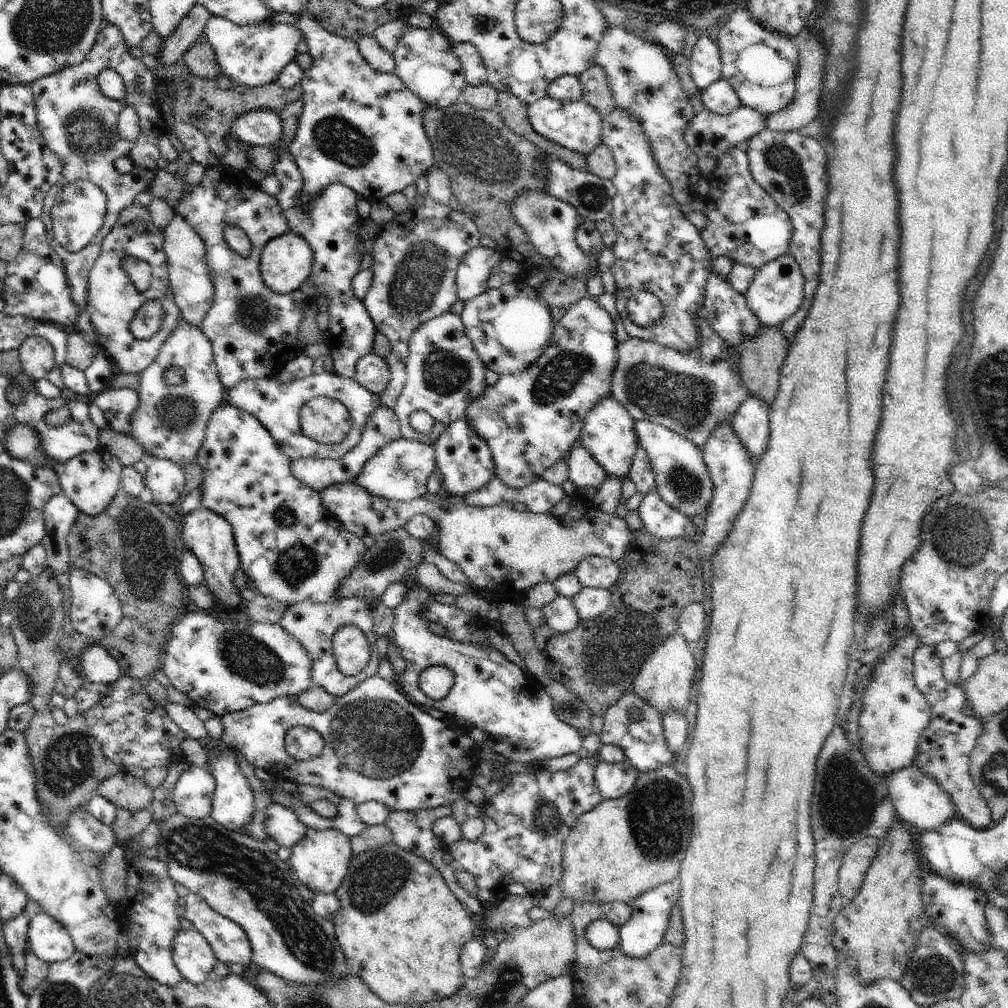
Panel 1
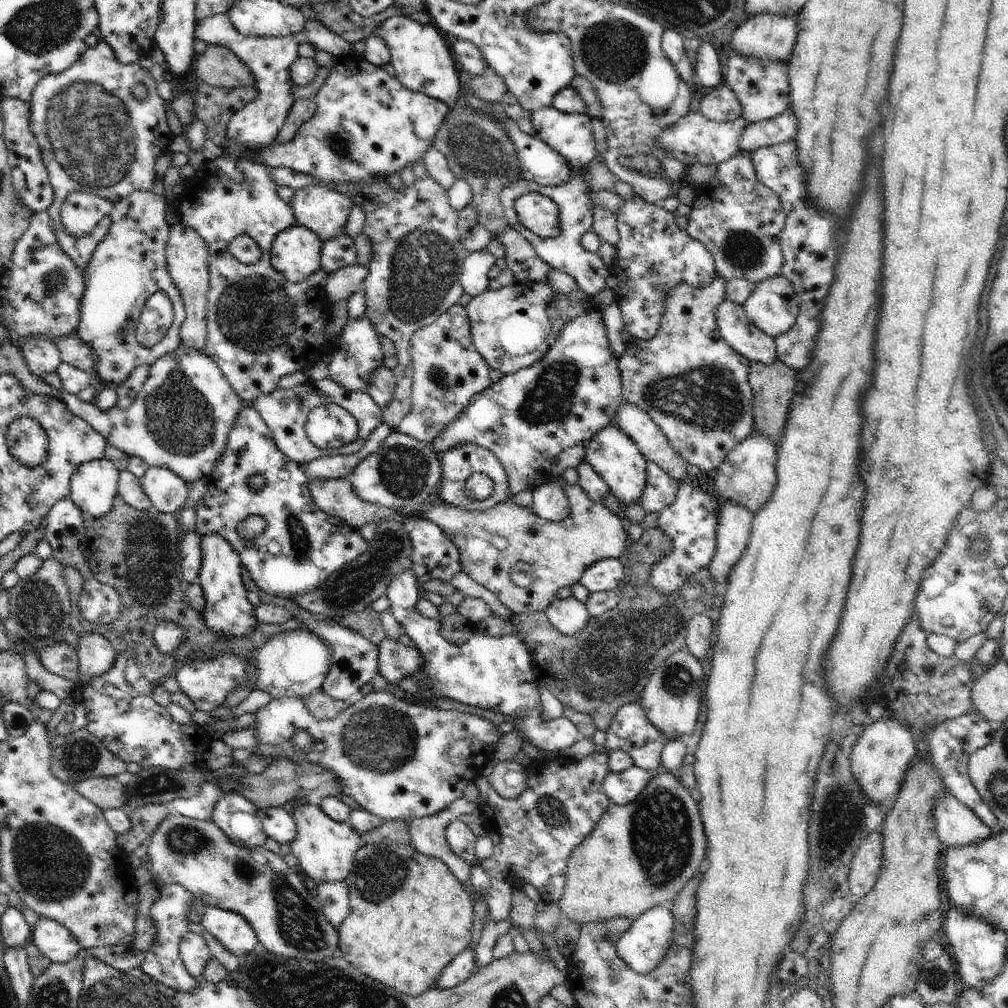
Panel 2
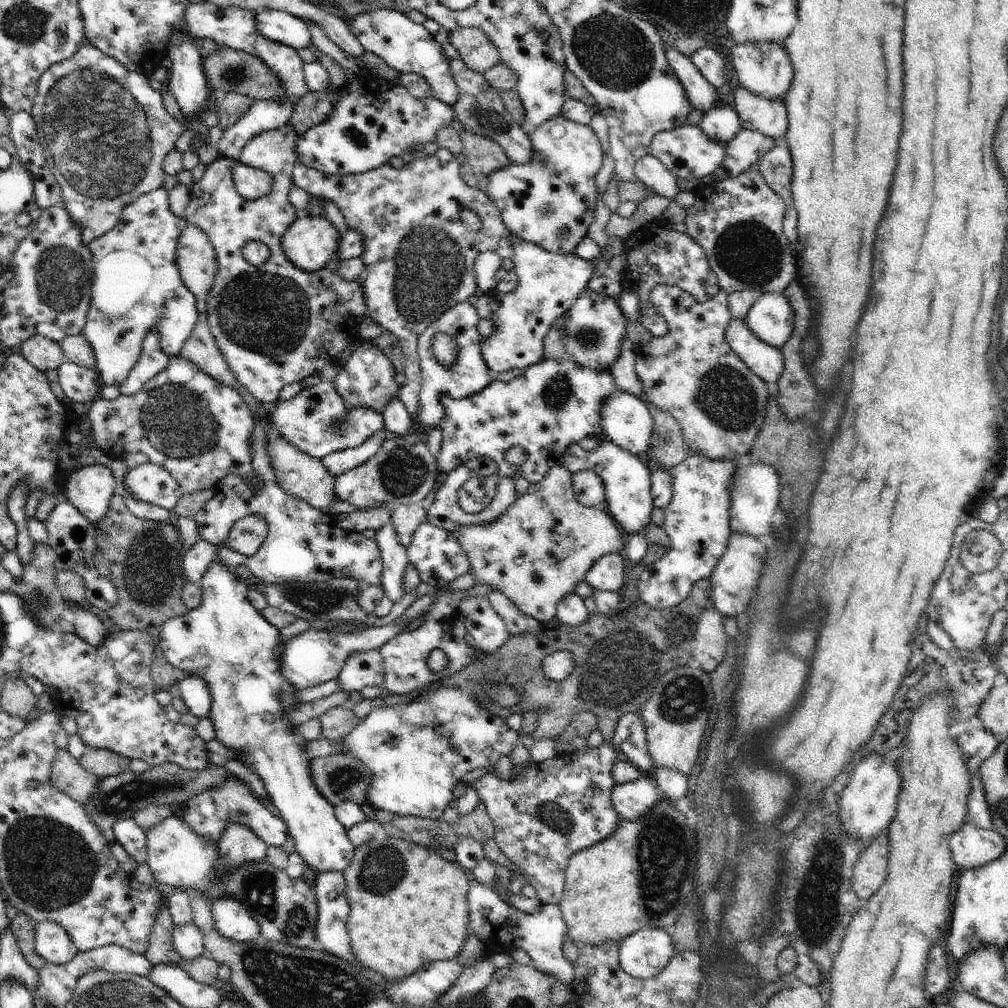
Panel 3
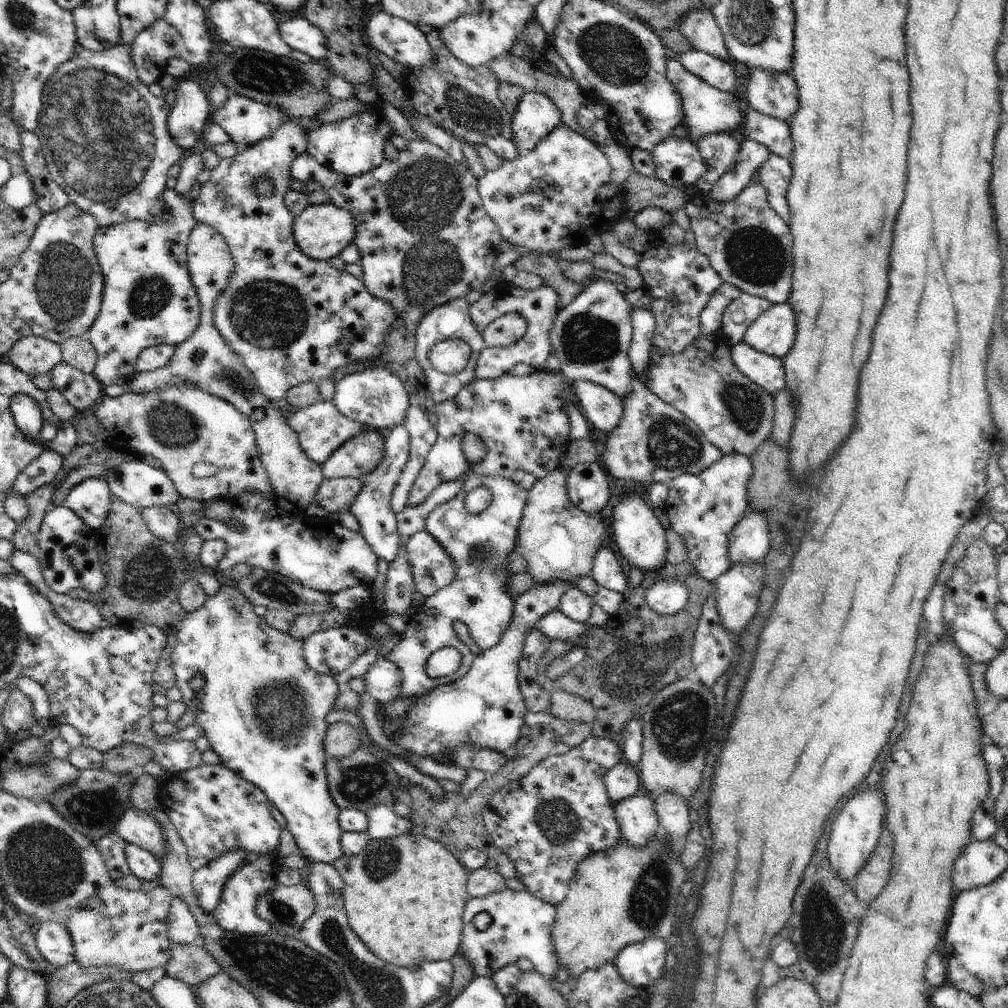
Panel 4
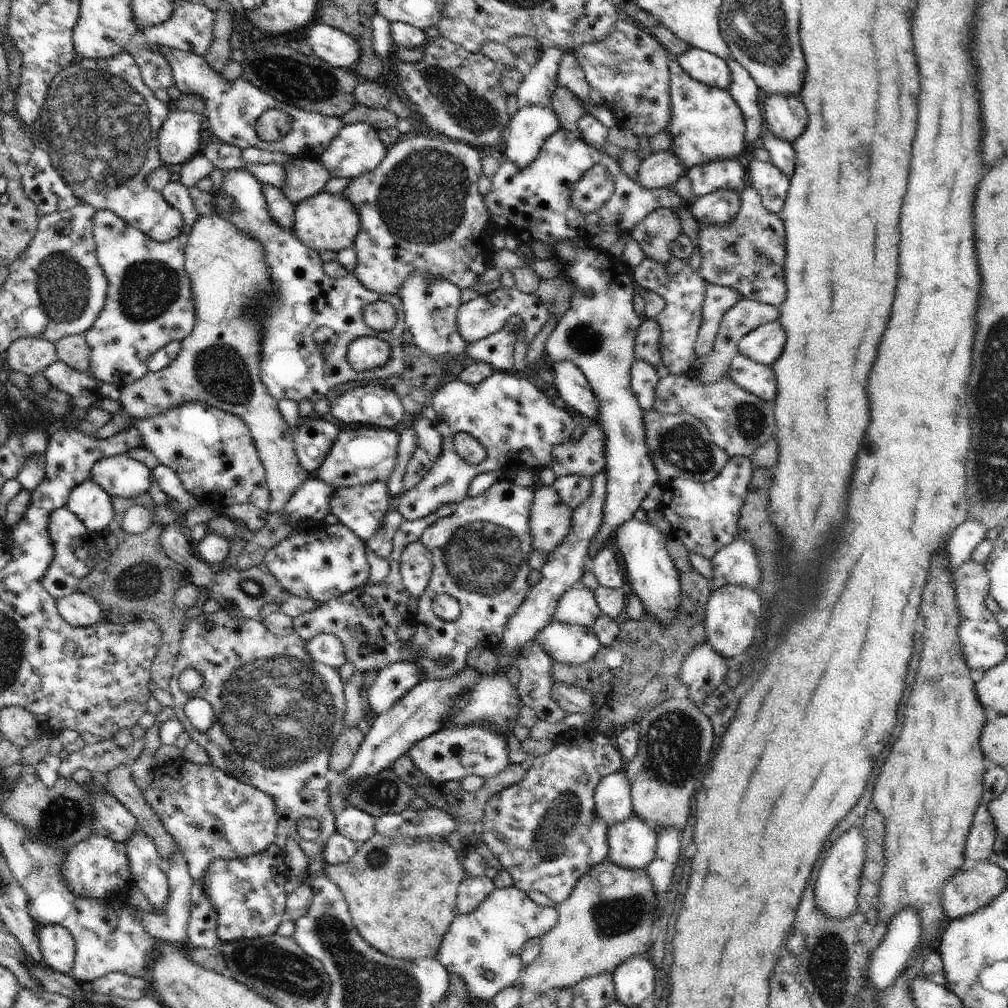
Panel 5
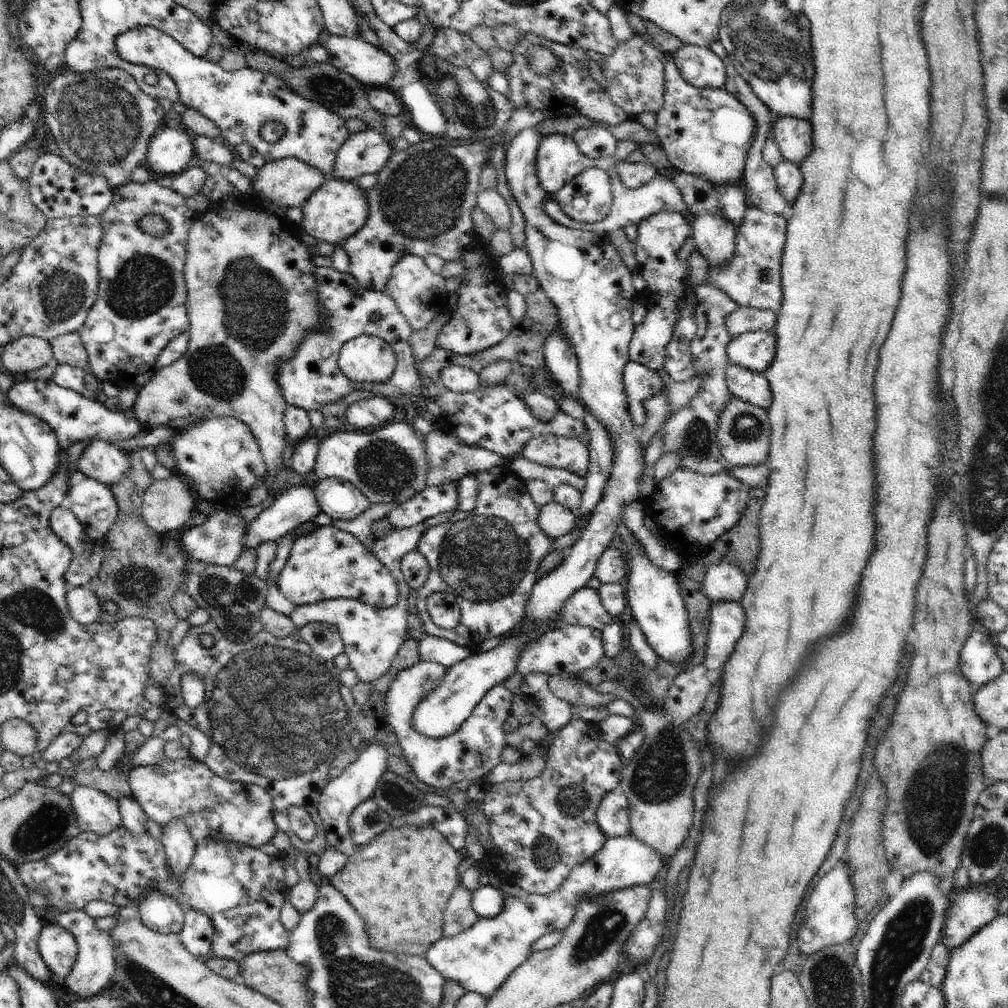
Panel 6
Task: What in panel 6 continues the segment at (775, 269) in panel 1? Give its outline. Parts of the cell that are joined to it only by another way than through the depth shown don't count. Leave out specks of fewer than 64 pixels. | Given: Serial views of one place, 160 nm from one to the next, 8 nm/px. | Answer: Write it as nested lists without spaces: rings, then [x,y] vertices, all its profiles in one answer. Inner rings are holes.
[[[749,331],[734,336],[726,346],[730,365],[740,364],[754,372],[764,372],[776,352],[776,338],[768,331]]]

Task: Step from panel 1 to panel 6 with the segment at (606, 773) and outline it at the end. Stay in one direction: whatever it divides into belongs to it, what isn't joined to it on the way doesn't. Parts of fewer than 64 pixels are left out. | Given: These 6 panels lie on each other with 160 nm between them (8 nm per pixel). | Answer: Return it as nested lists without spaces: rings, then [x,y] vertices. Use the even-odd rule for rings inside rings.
[[[627,833],[625,836],[608,838],[600,852],[596,852],[586,864],[572,870],[566,882],[562,882],[560,890],[548,896],[528,893],[523,898],[506,894],[500,914],[493,918],[481,917],[474,926],[460,934],[441,937],[424,957],[446,981],[458,982],[466,993],[478,993],[490,998],[506,982],[506,978],[531,956],[532,944],[536,940],[554,931],[564,930],[574,920],[578,900],[638,884],[649,886],[664,870],[663,857],[636,836]]]

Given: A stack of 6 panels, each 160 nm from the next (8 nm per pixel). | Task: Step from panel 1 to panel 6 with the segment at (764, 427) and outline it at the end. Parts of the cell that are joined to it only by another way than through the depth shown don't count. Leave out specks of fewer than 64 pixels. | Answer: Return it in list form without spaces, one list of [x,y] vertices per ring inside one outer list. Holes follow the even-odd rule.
[[[710,564],[702,582],[702,591],[711,602],[738,602],[744,596],[746,578],[736,564]]]

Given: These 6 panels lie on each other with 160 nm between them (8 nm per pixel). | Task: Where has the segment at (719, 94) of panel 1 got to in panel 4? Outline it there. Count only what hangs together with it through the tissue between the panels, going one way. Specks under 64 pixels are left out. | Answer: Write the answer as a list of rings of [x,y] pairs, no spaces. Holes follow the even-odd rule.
[[[733,132],[706,134],[700,138],[697,146],[706,162],[706,172],[695,183],[699,192],[709,194],[714,184],[720,180],[720,176],[736,164],[736,152],[739,150],[739,144]]]

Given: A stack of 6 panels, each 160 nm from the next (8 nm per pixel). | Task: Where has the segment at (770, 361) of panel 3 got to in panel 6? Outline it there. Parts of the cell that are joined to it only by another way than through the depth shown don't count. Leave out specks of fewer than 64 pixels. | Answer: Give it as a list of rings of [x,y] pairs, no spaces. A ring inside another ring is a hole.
[[[740,364],[729,365],[726,368],[725,382],[729,392],[746,402],[760,406],[764,410],[770,408],[772,392],[768,386],[768,380],[750,368],[744,368]]]

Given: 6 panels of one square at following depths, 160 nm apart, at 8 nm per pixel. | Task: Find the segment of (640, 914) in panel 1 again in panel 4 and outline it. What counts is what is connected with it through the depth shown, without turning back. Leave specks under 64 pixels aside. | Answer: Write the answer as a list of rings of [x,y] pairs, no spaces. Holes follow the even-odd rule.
[[[657,937],[646,938],[640,942],[634,942],[618,952],[615,964],[618,974],[632,986],[647,989],[664,973],[664,960],[666,960],[666,944]]]

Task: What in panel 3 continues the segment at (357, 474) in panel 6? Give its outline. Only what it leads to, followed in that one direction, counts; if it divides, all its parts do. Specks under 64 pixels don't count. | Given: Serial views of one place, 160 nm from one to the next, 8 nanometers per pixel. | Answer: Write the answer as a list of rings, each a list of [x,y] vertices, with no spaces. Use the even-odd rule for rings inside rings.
[[[382,428],[378,430],[373,436],[370,436],[364,444],[360,444],[357,448],[346,449],[328,454],[321,462],[324,468],[328,470],[329,474],[334,477],[341,476],[358,466],[361,466],[370,460],[374,454],[378,453],[378,450],[382,447],[382,444],[386,442],[388,436],[387,431]]]

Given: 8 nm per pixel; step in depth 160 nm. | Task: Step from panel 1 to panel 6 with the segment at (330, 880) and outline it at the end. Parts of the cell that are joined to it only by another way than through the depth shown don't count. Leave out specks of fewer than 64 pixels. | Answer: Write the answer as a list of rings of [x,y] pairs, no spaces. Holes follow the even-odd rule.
[[[209,621],[207,624],[200,625],[199,627],[191,627],[190,630],[188,630],[186,636],[182,638],[182,642],[180,642],[180,645],[177,647],[175,658],[177,666],[174,668],[174,672],[170,674],[168,681],[164,686],[162,686],[164,689],[165,698],[167,700],[166,702],[169,705],[169,710],[178,719],[184,720],[186,724],[189,724],[190,726],[193,726],[194,728],[202,731],[206,737],[210,739],[210,750],[208,751],[206,758],[204,758],[204,764],[206,764],[208,768],[210,768],[212,772],[214,772],[217,776],[224,778],[224,780],[252,784],[260,786],[260,788],[266,790],[268,794],[270,794],[270,798],[273,800],[273,818],[278,831],[286,833],[292,840],[292,846],[296,849],[305,851],[308,854],[320,854],[328,847],[328,840],[326,840],[327,837],[326,832],[324,831],[324,824],[322,824],[320,814],[318,814],[318,804],[324,788],[326,788],[330,782],[328,779],[328,772],[331,766],[330,759],[344,744],[345,740],[350,736],[352,715],[355,710],[356,702],[352,696],[351,689],[347,688],[341,683],[339,676],[340,670],[332,661],[328,662],[328,660],[324,660],[324,658],[320,658],[314,654],[312,648],[308,646],[308,644],[306,644],[302,638],[300,638],[300,634],[293,633],[287,638],[278,639],[270,634],[270,632],[265,632],[263,629],[261,629],[260,632],[258,632],[254,638],[250,638],[248,642],[242,642],[242,644],[234,644],[234,642],[230,642],[228,638],[225,638],[224,634],[220,632],[220,628],[218,628],[218,626],[216,626],[216,624],[211,621]],[[206,632],[215,638],[214,645],[211,648],[204,648],[204,646],[202,646],[202,642],[200,642],[200,636],[202,636],[202,634],[206,634]],[[186,672],[194,672],[194,674],[198,674],[198,676],[202,678],[202,682],[204,682],[206,700],[204,700],[204,704],[200,704],[198,708],[188,708],[188,706],[185,706],[183,702],[182,676],[184,676]],[[290,806],[304,807],[310,816],[312,816],[312,820],[314,820],[314,824],[316,824],[316,838],[314,838],[314,840],[310,842],[304,842],[304,840],[301,840],[292,831],[288,817],[288,808],[290,808]]]

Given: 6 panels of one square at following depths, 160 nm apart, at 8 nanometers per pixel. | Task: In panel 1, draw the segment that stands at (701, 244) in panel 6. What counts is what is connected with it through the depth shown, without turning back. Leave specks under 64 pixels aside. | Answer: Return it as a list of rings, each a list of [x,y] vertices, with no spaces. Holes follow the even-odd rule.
[[[804,28],[800,32],[802,36],[802,50],[800,50],[800,72],[798,72],[798,90],[796,98],[787,106],[790,110],[782,109],[773,115],[765,118],[765,128],[771,131],[788,133],[790,130],[800,130],[802,126],[810,124],[818,116],[818,100],[822,96],[822,78],[824,78],[824,54],[822,54],[822,44],[816,42],[810,32]]]

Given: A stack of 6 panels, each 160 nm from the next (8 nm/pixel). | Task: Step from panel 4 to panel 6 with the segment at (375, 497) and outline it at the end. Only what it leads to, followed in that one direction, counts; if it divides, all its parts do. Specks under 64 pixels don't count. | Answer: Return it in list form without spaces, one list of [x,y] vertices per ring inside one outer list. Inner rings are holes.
[[[326,478],[313,481],[314,494],[320,511],[334,520],[356,520],[368,508],[372,508],[370,500],[357,490],[348,480]]]

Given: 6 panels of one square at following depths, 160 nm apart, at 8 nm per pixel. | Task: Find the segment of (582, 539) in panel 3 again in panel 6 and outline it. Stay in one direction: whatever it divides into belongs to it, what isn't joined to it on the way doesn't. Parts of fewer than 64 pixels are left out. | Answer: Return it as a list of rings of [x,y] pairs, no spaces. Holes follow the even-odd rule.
[[[552,500],[539,508],[538,526],[552,540],[570,533],[574,529],[576,515]]]

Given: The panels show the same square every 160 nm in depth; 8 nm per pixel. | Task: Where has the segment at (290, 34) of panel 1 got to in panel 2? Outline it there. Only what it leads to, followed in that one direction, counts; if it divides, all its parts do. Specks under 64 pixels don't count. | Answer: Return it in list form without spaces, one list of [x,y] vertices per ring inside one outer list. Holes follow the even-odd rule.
[[[216,14],[212,18],[204,18],[195,24],[195,37],[204,41],[206,45],[219,45],[230,48],[240,62],[248,66],[252,72],[255,87],[258,90],[256,100],[250,102],[245,108],[239,109],[228,122],[225,142],[238,142],[238,144],[268,146],[275,143],[280,128],[286,121],[286,116],[292,108],[295,100],[292,98],[292,84],[290,78],[290,66],[299,57],[298,47],[302,43],[309,42],[306,32],[294,34],[294,36],[276,37],[250,37],[242,35],[230,22],[228,14]]]

